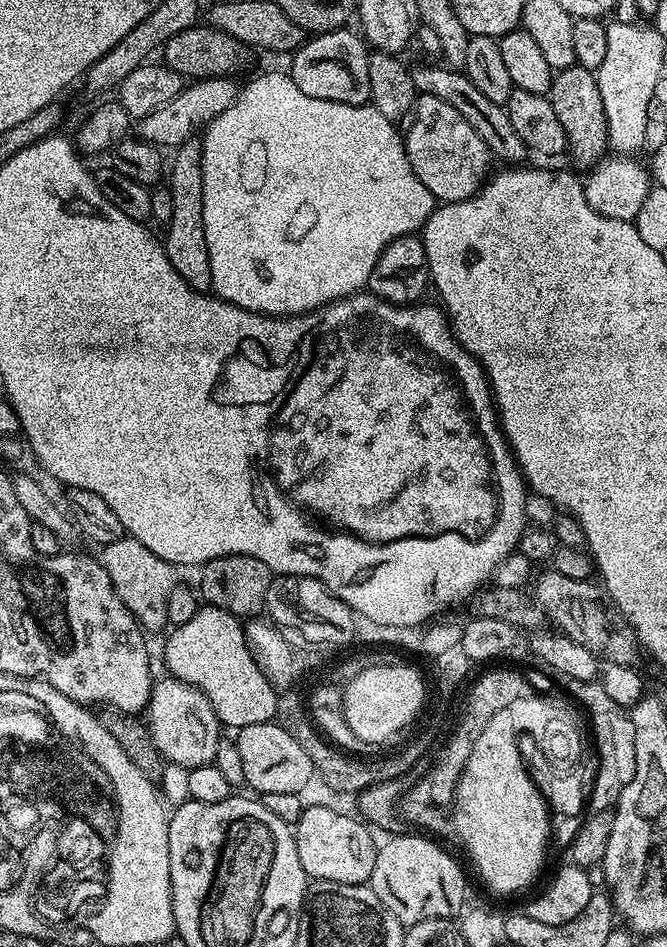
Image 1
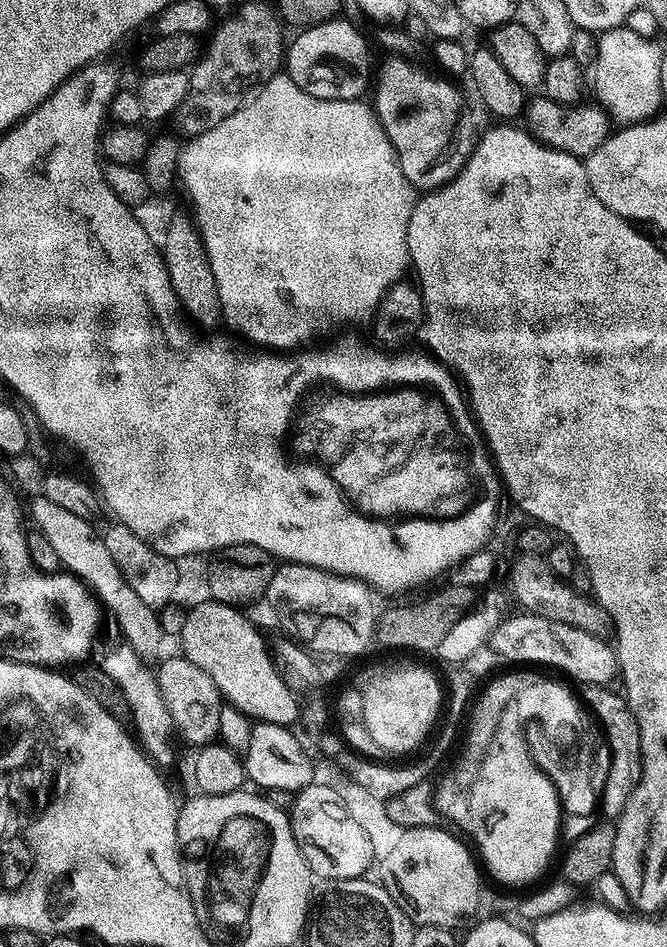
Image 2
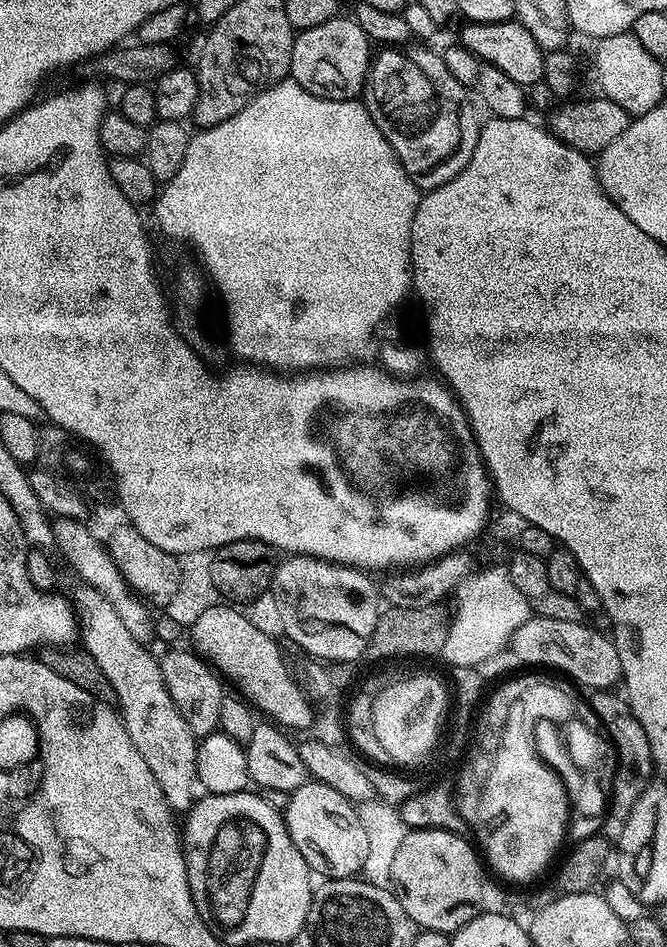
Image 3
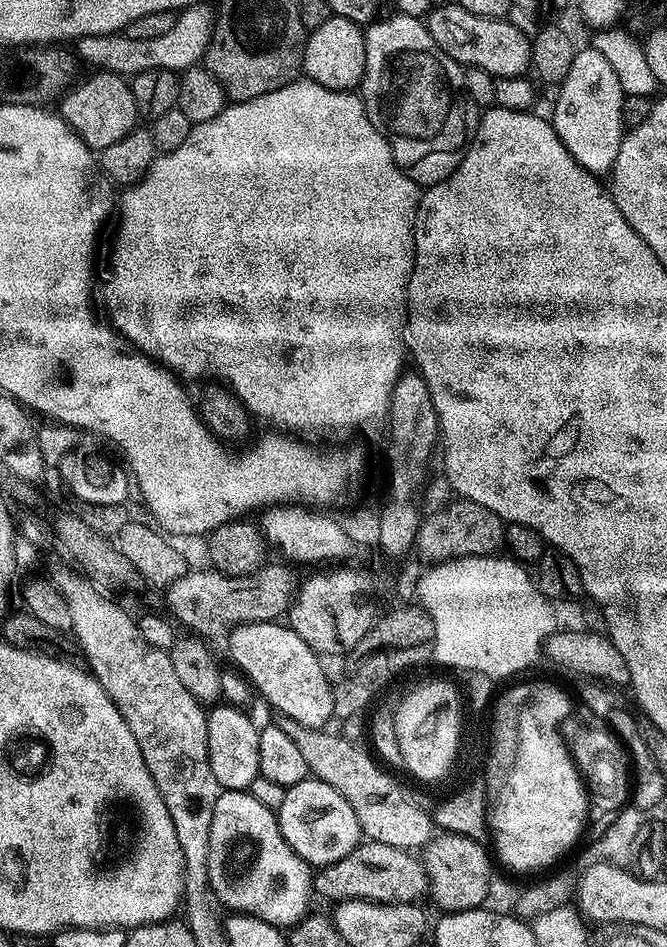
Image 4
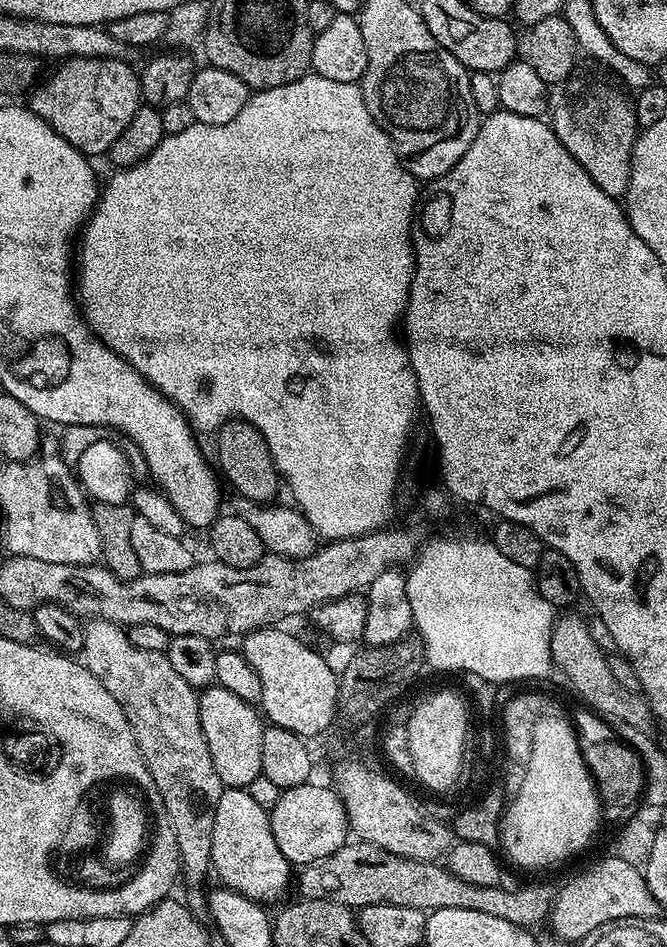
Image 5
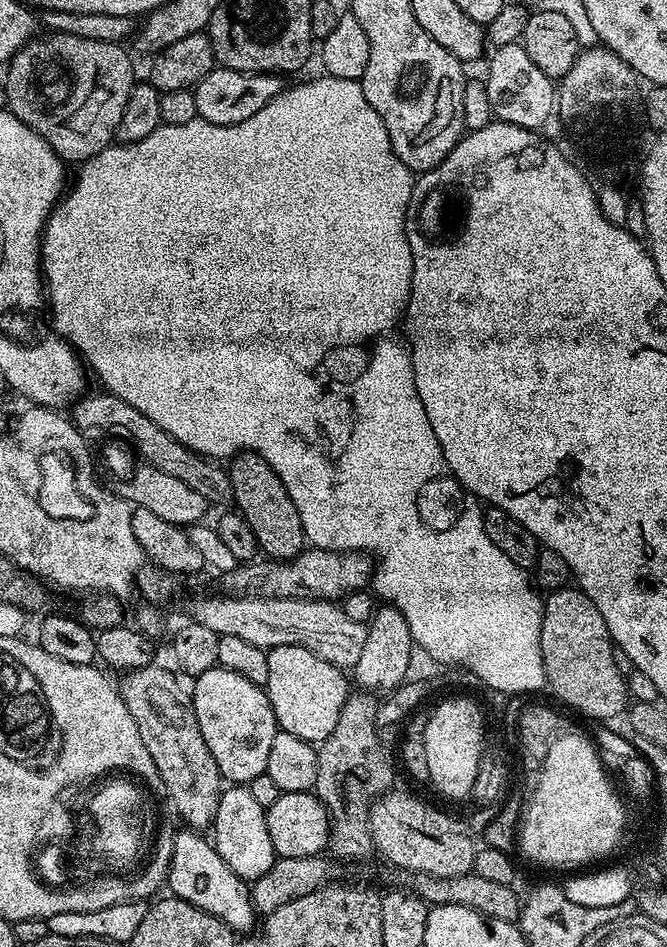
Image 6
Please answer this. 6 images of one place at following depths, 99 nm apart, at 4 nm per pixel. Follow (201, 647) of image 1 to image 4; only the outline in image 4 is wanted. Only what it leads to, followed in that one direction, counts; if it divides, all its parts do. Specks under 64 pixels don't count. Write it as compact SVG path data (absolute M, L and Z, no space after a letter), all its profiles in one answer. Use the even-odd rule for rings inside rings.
M271 622L271 623L253 623L240 624L228 632L226 636L228 641L228 652L232 655L232 660L237 664L235 667L246 677L248 684L258 693L268 699L268 704L272 710L286 714L290 718L294 718L294 722L298 722L307 728L323 729L327 720L333 719L332 712L332 687L330 679L324 673L321 657L310 646L306 646L306 642L302 642L302 638L298 638L298 634L287 623Z

